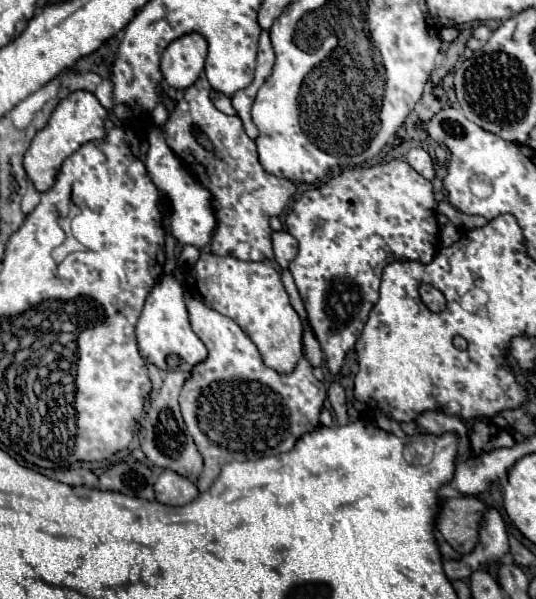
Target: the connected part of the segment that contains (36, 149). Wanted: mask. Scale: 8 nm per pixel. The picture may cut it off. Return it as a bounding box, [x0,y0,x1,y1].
[23,91,107,193]

